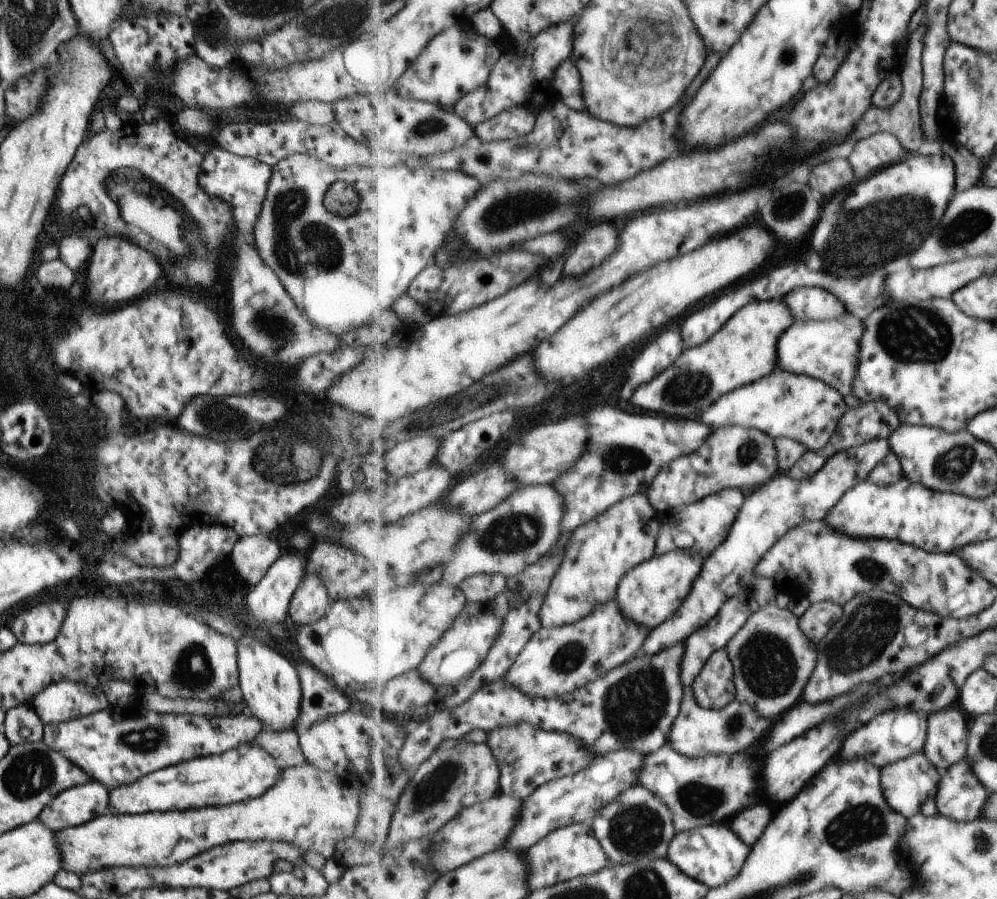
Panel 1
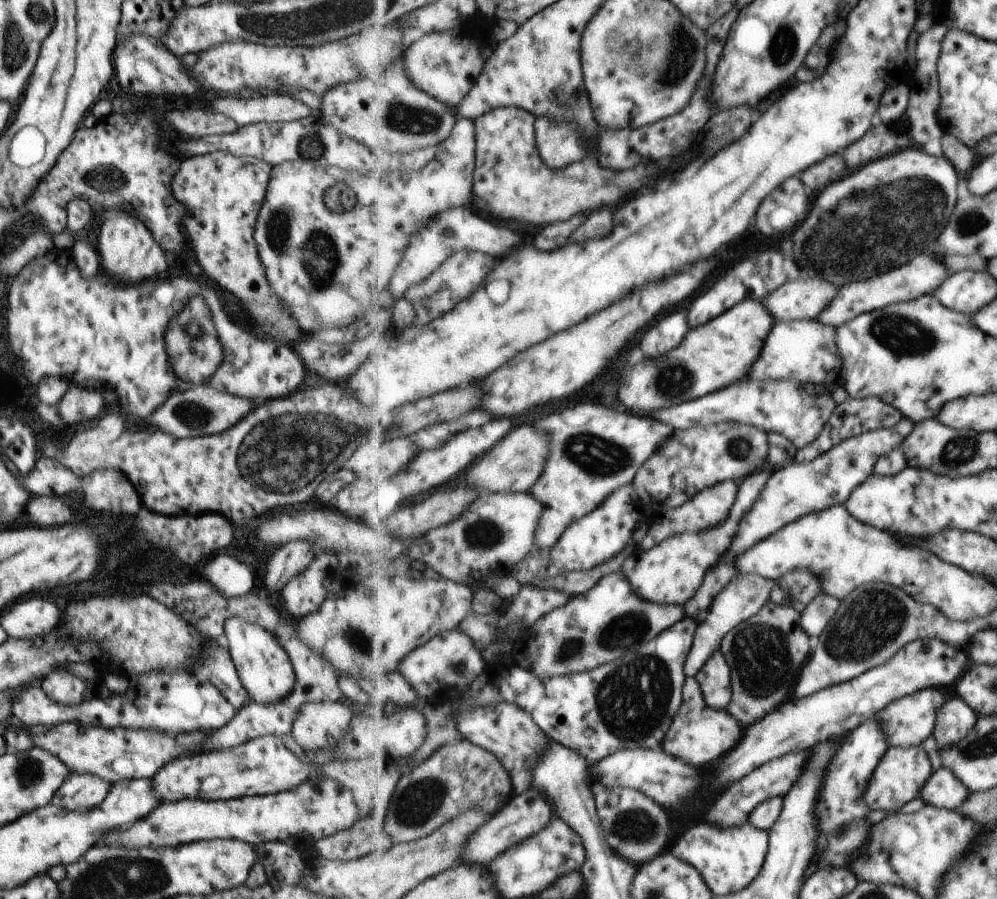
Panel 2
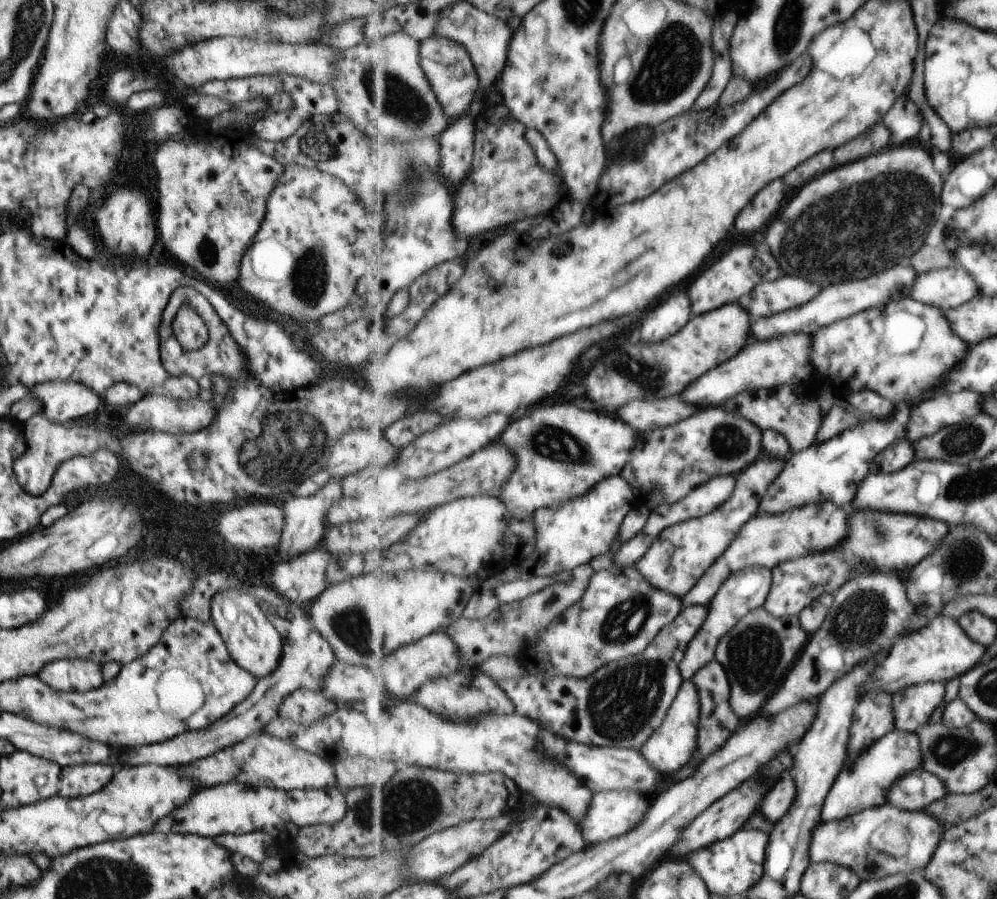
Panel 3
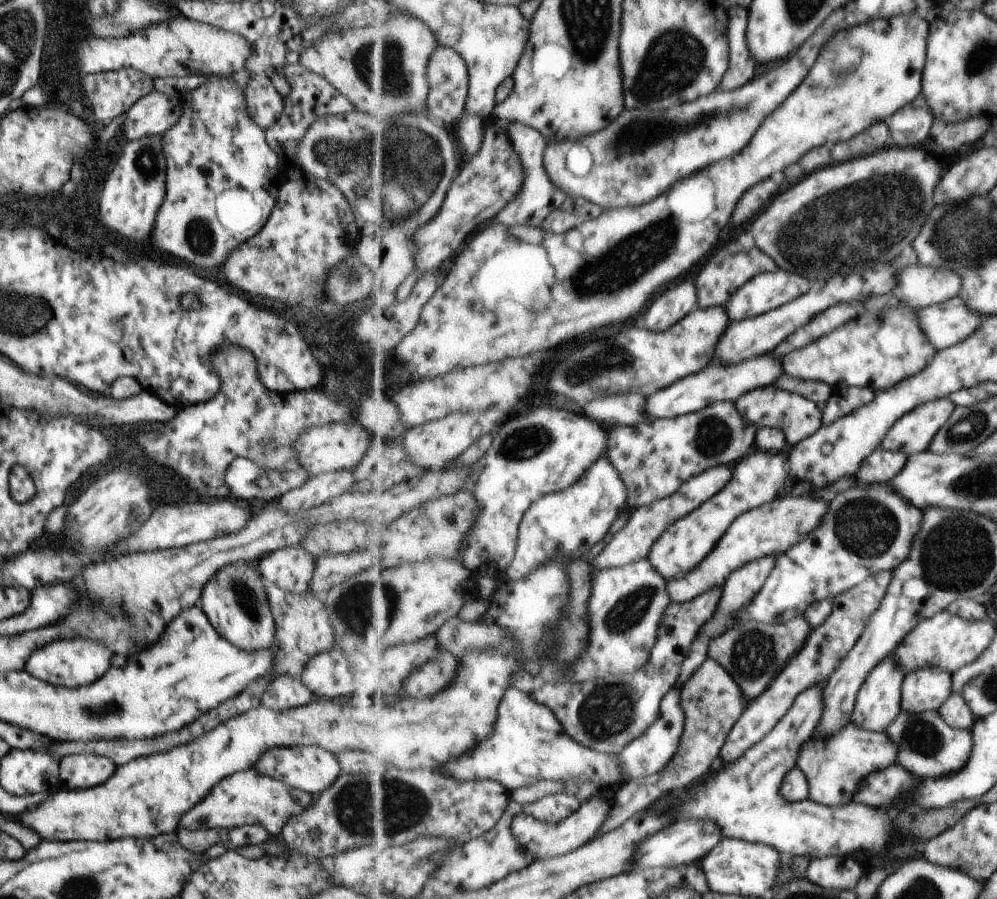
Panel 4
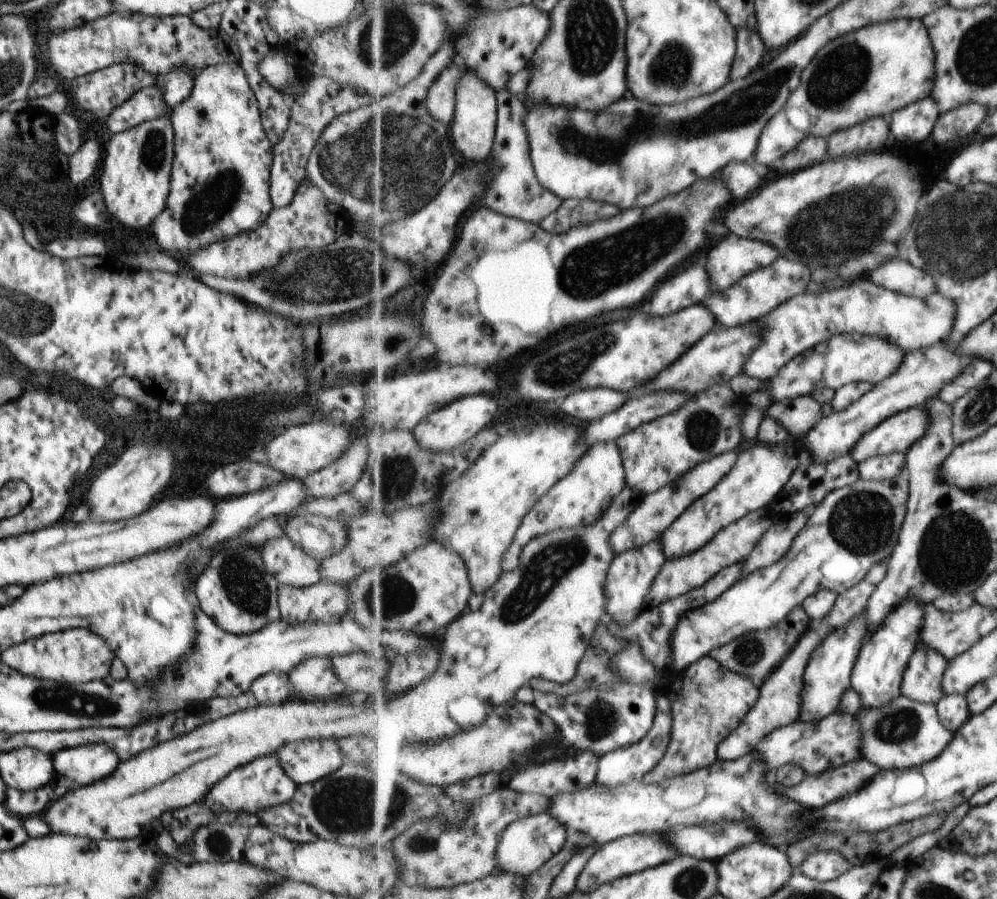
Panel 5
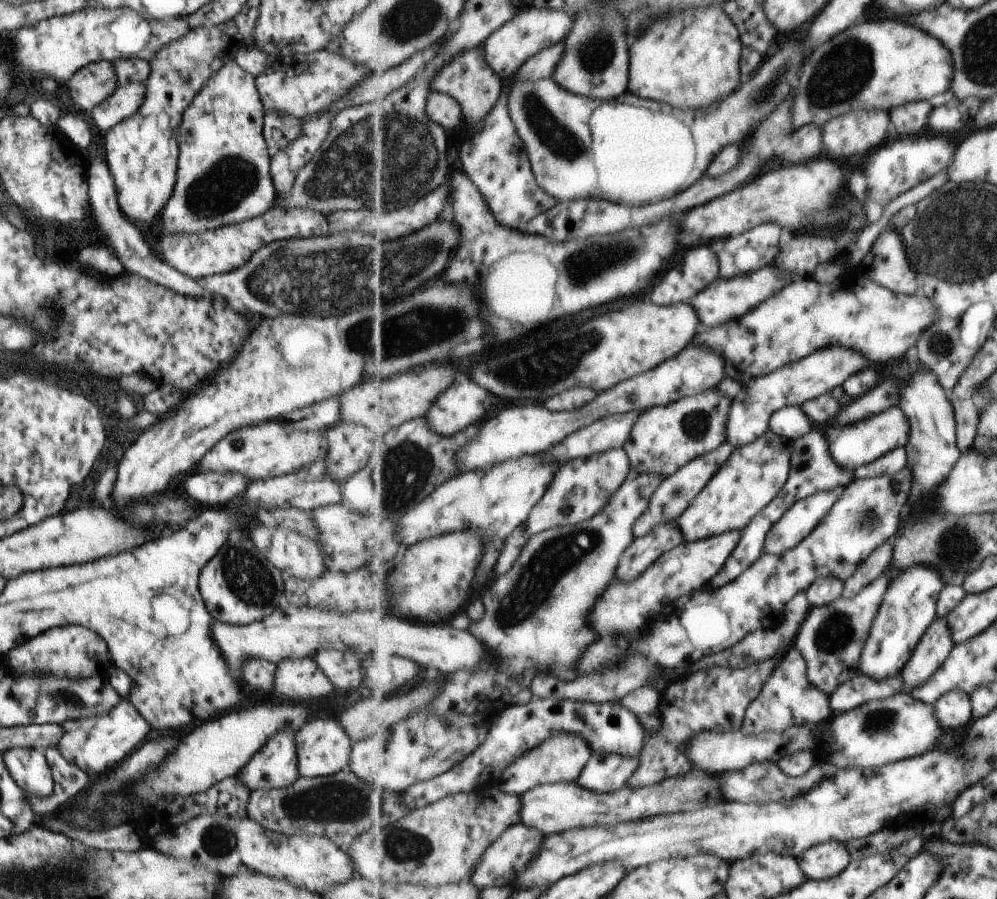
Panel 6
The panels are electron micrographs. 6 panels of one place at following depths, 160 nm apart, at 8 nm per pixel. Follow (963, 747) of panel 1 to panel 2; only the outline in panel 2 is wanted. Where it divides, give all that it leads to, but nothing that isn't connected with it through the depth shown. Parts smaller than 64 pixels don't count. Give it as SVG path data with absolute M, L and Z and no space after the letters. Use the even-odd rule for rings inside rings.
M959 696L950 698L938 714L934 738L937 748L950 747L975 728L979 715Z

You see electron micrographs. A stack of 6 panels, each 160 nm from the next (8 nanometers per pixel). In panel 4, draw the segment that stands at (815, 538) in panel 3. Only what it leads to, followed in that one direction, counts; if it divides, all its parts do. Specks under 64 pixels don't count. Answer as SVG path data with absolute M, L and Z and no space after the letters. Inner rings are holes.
M779 497L773 502L743 513L697 568L667 581L670 597L673 602L689 602L715 587L722 587L737 569L750 562L787 553L792 546L802 543L819 528L829 509L829 501L817 500L815 497Z

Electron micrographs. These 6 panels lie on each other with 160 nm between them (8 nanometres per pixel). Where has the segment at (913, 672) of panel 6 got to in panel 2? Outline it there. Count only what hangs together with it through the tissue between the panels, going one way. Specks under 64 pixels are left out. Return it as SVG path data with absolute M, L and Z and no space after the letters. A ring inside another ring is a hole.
M942 688L925 689L893 701L875 718L879 719L881 724L883 724L890 748L921 747L931 734L935 734L938 714L945 703Z

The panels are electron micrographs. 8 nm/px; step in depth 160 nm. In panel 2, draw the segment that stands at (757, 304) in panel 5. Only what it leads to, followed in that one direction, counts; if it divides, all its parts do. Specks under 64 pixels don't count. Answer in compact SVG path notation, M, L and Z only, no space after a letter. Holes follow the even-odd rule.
M801 278L787 282L777 292L773 292L769 300L765 298L765 302L777 322L819 319L837 293L837 288L825 280Z

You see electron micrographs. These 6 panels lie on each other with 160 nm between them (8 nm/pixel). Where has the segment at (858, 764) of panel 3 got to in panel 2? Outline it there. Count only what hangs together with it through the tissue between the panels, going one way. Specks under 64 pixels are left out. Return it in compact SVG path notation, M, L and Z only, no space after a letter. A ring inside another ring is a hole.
M891 747L881 759L873 782L867 790L867 804L873 810L887 810L890 813L903 808L907 802L917 799L922 794L926 782L932 777L931 760L922 747Z

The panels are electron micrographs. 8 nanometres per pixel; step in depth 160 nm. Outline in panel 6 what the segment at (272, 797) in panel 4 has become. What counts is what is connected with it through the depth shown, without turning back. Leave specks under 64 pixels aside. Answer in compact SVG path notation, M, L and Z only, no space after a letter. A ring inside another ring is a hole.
M295 731L276 732L237 772L236 779L249 791L292 785L297 780Z

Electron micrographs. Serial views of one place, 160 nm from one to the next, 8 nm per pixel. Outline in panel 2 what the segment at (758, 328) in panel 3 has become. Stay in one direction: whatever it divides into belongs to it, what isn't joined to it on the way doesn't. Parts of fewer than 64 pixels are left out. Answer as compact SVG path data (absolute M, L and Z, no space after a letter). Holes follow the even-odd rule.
M919 256L913 262L895 268L887 274L875 276L865 282L853 282L841 288L833 302L820 314L819 320L828 325L835 325L837 328L842 324L857 318L859 315L873 312L886 306L912 301L925 295L933 295L938 287L942 285L952 274L943 260L931 258L931 256Z

